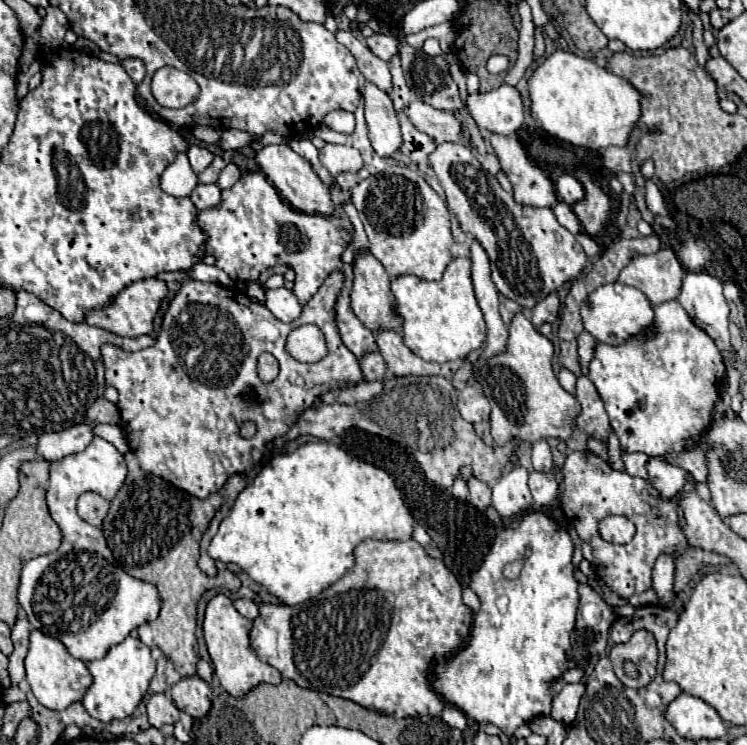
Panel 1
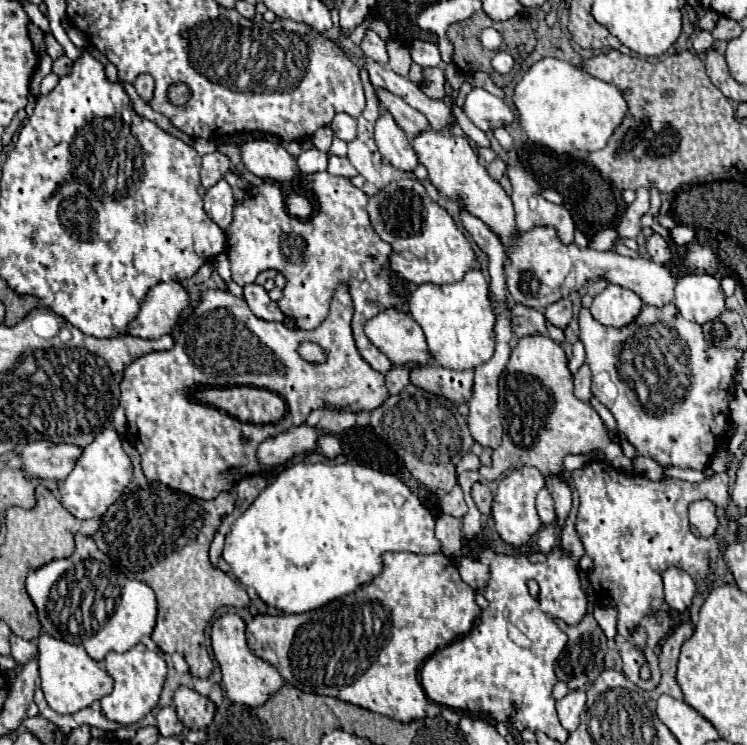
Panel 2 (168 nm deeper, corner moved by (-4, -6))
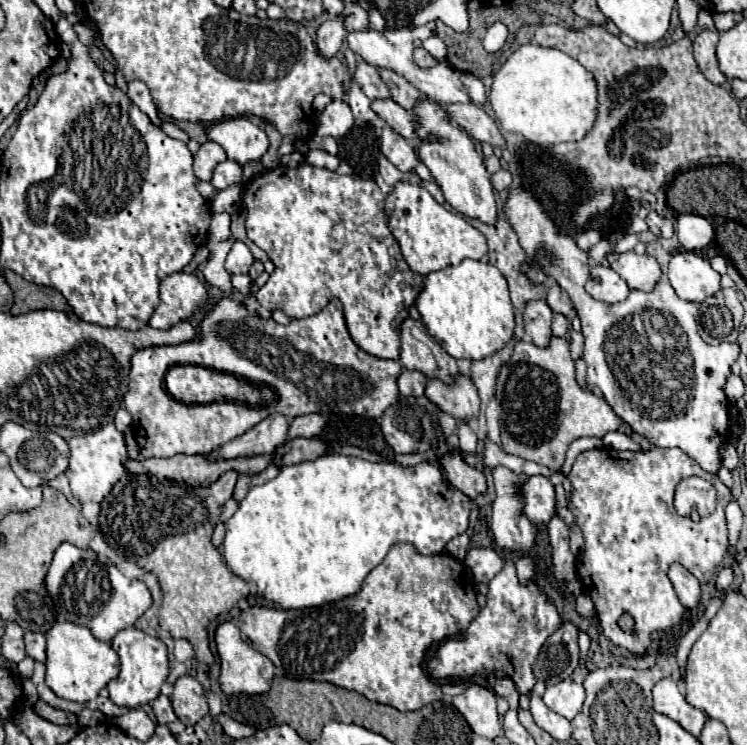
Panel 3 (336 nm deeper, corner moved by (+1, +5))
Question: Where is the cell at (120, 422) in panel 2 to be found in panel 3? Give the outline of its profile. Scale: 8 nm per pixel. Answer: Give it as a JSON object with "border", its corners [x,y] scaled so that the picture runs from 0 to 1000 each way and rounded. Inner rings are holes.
{"border":[[[163,546],[163,549],[158,549],[158,554],[155,554],[155,560],[153,560],[153,570],[155,570],[155,576],[158,579],[169,579],[169,576],[174,576],[174,570],[177,570],[177,562],[174,562],[174,554]]]}

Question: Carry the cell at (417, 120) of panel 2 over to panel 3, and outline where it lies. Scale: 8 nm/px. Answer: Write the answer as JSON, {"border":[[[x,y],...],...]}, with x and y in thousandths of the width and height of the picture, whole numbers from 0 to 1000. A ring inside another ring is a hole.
{"border":[[[479,82],[477,87],[477,111],[482,114],[482,119],[495,130],[495,133],[522,133],[522,125],[517,119],[517,114],[511,111],[506,93],[490,82]]]}

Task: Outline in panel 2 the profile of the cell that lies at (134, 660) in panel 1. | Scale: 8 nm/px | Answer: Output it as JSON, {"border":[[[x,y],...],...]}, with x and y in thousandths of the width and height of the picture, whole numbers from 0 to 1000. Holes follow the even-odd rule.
{"border":[[[183,864],[165,878],[146,875],[138,889],[141,889],[143,905],[154,913],[151,929],[135,937],[138,958],[143,961],[143,966],[151,966],[162,974],[173,974],[173,972],[186,969],[191,961],[197,961],[202,956],[202,950],[213,940],[218,913],[221,913],[221,905],[224,905],[221,886],[210,875],[202,875],[191,864]]]}

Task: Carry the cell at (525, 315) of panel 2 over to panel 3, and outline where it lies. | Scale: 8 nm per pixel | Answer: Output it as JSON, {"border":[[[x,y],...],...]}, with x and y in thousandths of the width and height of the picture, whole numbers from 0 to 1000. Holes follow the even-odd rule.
{"border":[[[710,404],[701,417],[704,447],[720,466],[731,466],[739,452],[739,428],[742,420],[731,404]]]}

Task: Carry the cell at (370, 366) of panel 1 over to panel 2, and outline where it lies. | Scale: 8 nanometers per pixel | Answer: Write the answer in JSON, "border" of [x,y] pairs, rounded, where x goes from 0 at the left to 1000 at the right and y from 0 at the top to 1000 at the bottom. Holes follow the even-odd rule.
{"border":[[[526,489],[523,497],[515,499],[515,515],[518,515],[521,529],[534,529],[548,515],[545,497],[537,494],[537,491],[531,491],[531,489]]]}

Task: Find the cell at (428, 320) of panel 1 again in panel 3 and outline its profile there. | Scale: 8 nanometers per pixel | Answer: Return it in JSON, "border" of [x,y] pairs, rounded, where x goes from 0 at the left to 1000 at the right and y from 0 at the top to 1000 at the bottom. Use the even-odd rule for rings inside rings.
{"border":[[[621,348],[616,356],[570,369],[557,415],[573,447],[608,482],[648,482],[667,474],[688,450],[688,412],[677,372],[651,350]]]}

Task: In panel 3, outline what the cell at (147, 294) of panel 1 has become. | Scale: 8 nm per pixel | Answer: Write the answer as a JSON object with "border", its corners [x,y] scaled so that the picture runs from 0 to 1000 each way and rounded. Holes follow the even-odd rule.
{"border":[[[230,366],[214,380],[214,409],[201,426],[206,442],[228,442],[238,431],[257,426],[278,404],[278,388],[262,369]]]}

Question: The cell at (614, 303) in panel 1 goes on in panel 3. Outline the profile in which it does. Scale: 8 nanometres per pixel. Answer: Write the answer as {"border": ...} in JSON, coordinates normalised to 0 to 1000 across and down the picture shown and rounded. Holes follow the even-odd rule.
{"border":[[[809,356],[790,358],[790,369],[784,377],[784,391],[809,407],[827,407],[835,404],[843,393],[841,383],[833,377],[833,372]]]}

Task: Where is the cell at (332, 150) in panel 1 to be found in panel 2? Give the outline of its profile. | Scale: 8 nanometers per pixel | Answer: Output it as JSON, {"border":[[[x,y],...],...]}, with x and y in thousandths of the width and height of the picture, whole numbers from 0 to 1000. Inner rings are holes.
{"border":[[[448,207],[440,209],[438,231],[446,234],[446,236],[459,236],[459,239],[475,239],[478,236],[478,228],[470,223],[467,212],[456,212],[456,209],[448,209]]]}

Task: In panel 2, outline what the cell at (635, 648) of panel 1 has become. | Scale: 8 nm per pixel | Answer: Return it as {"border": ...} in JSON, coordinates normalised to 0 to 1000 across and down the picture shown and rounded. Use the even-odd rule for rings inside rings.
{"border":[[[788,620],[775,631],[764,634],[767,639],[767,650],[775,660],[775,685],[772,685],[772,717],[786,738],[786,746],[794,752],[794,768],[788,770],[788,781],[802,803],[802,808],[807,808],[807,813],[821,813],[826,819],[826,870],[831,875],[831,886],[834,886],[834,905],[855,923],[861,926],[874,926],[882,913],[885,913],[885,899],[882,899],[882,886],[877,881],[877,867],[880,862],[893,851],[896,840],[898,840],[898,830],[893,827],[896,813],[888,805],[888,781],[885,781],[885,770],[896,762],[896,760],[909,760],[912,765],[920,765],[920,770],[936,781],[944,776],[946,765],[949,765],[949,754],[954,746],[963,744],[963,722],[971,714],[968,706],[960,709],[960,717],[954,722],[933,722],[925,709],[922,709],[922,695],[920,695],[920,685],[922,677],[930,671],[952,671],[954,677],[965,677],[968,682],[976,679],[976,644],[973,636],[957,636],[949,644],[925,650],[925,647],[912,647],[904,642],[893,642],[885,647],[874,647],[863,639],[839,639],[829,631],[823,631],[818,623],[813,620]],[[871,819],[882,819],[880,827],[869,827]],[[850,843],[863,843],[866,848],[866,864],[863,872],[858,875],[855,870],[850,870],[845,864],[845,851]],[[866,891],[871,897],[871,913],[858,913],[855,910],[855,897]]]}

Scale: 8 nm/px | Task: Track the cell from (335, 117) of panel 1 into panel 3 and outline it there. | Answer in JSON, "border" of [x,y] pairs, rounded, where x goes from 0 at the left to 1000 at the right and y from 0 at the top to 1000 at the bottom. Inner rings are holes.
{"border":[[[444,136],[436,141],[436,146],[426,154],[423,162],[423,181],[442,181],[442,184],[458,184],[471,170],[474,157],[469,149],[469,141],[458,136]]]}

